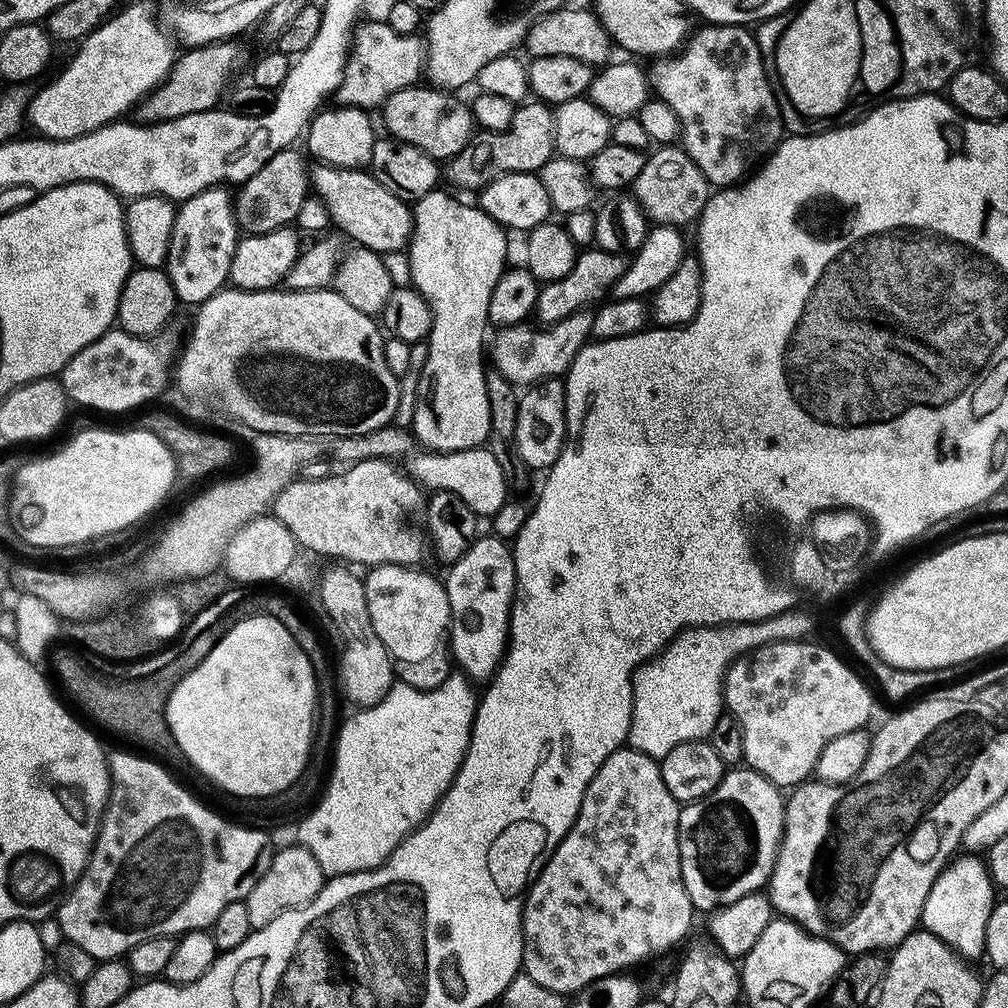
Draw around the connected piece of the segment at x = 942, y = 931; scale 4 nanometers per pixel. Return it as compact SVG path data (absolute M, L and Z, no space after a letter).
M957 855L938 874L934 886L930 886L930 894L926 894L926 906L922 906L920 922L923 931L934 934L949 944L959 956L963 956L965 961L972 962L975 956L984 956L986 922L990 922L992 905L998 899L998 892L993 885L992 875L988 873L987 863L979 855L964 855Z

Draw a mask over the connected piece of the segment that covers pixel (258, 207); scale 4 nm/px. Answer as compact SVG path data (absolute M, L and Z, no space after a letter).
M295 147L284 148L258 174L239 185L234 196L235 219L239 231L249 236L266 234L279 228L289 227L295 221L302 202L310 195L310 168Z

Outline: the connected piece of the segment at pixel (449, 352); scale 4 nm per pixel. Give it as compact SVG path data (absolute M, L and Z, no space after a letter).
M437 190L426 194L422 199L415 201L411 205L412 210L412 238L408 242L407 254L410 262L410 274L412 275L411 287L421 292L424 301L430 306L432 311L432 328L427 334L426 345L428 353L424 356L424 369L420 372L420 381L416 384L416 405L412 408L412 421L410 427L417 445L423 446L430 452L453 452L454 450L466 450L467 448L481 447L488 440L490 430L490 402L486 402L486 340L484 344L484 331L490 328L488 322L488 311L490 310L490 294L494 294L494 286L498 278L506 271L508 260L508 236L509 233L498 221L490 218L475 203L463 204L460 200L455 200L448 192Z

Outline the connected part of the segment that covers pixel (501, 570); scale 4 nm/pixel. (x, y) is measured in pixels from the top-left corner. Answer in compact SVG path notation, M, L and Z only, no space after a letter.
M495 534L477 535L469 543L468 549L447 569L446 587L449 596L451 618L450 639L452 638L452 656L460 663L459 671L473 682L487 682L492 679L504 651L508 648L508 623L516 594L516 558L509 541Z

